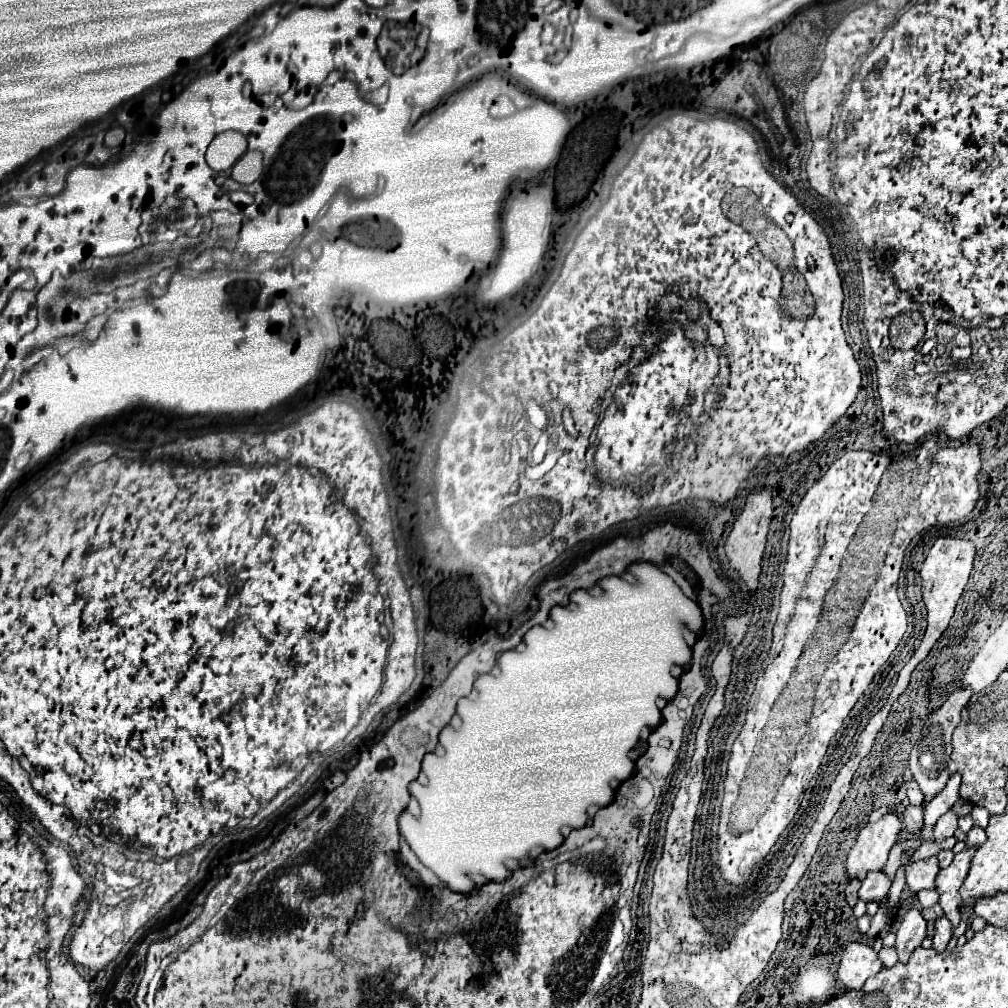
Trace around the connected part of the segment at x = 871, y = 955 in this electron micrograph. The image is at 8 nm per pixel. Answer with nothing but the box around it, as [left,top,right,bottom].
[838,941,882,989]

